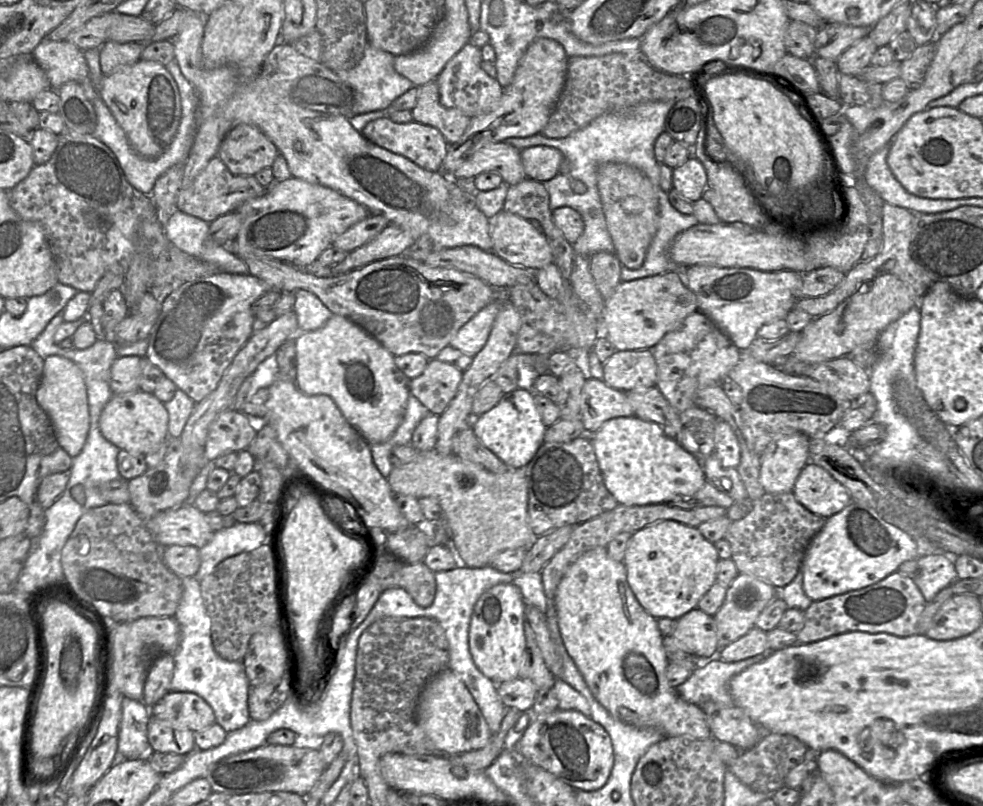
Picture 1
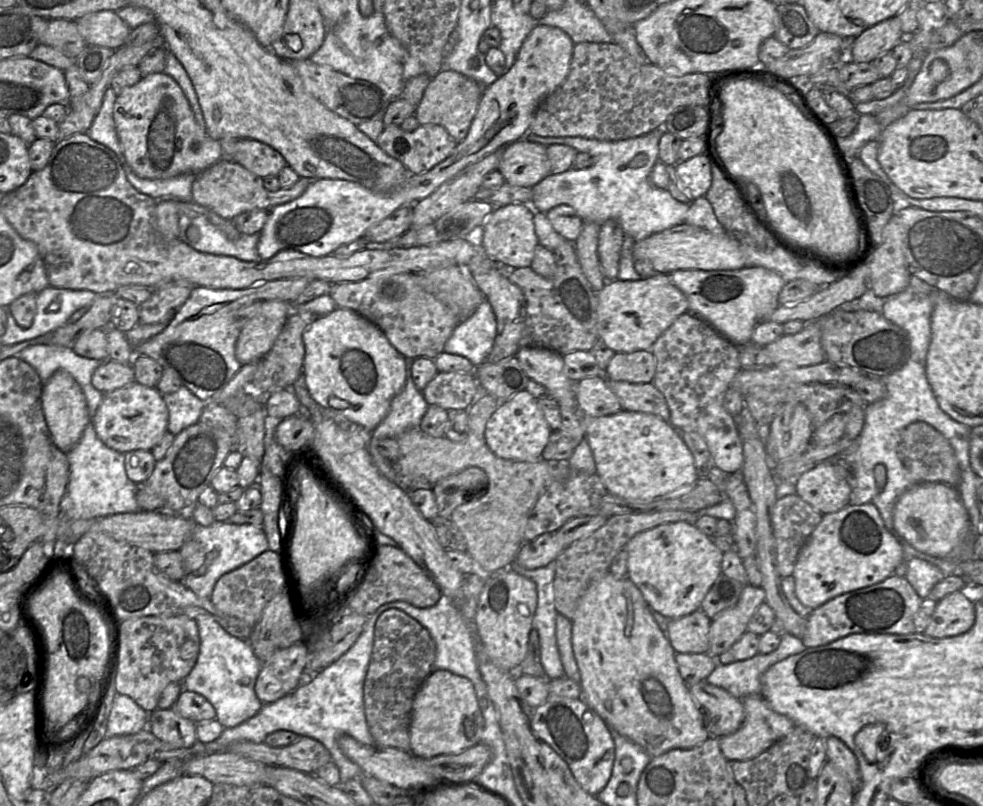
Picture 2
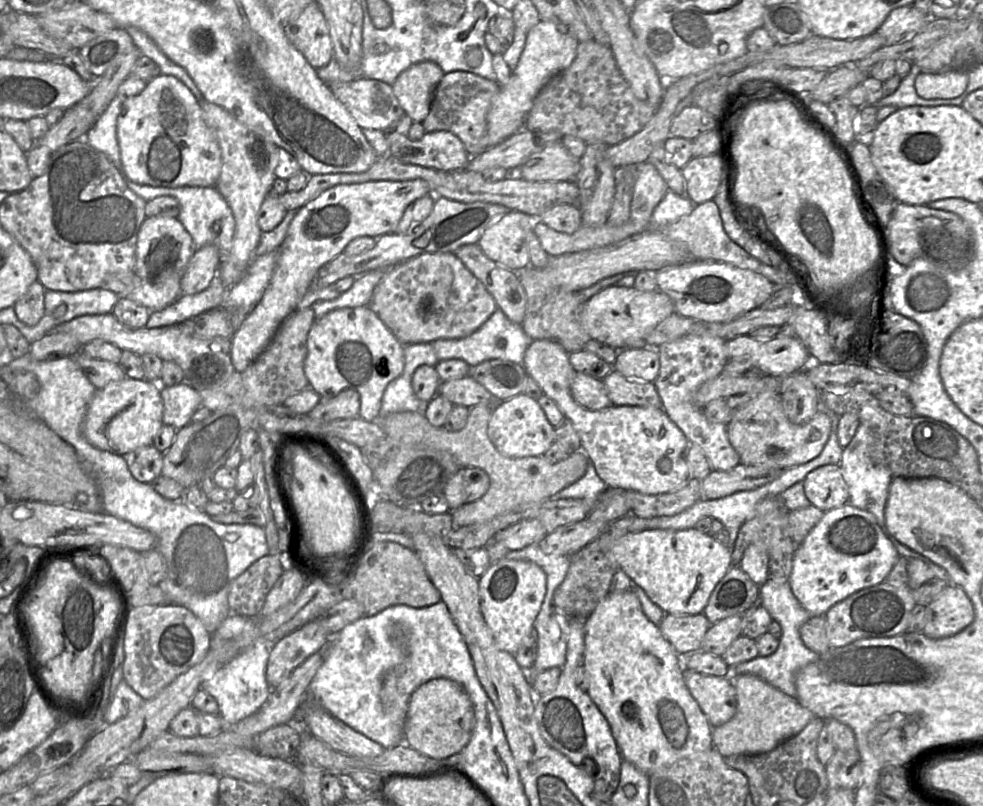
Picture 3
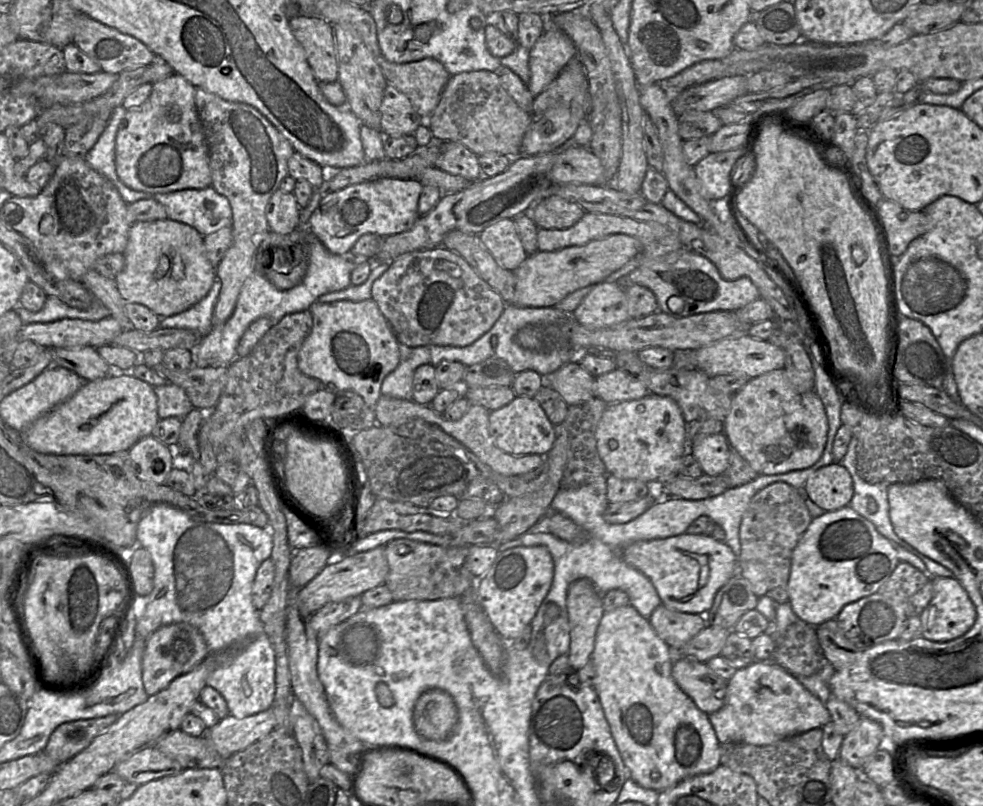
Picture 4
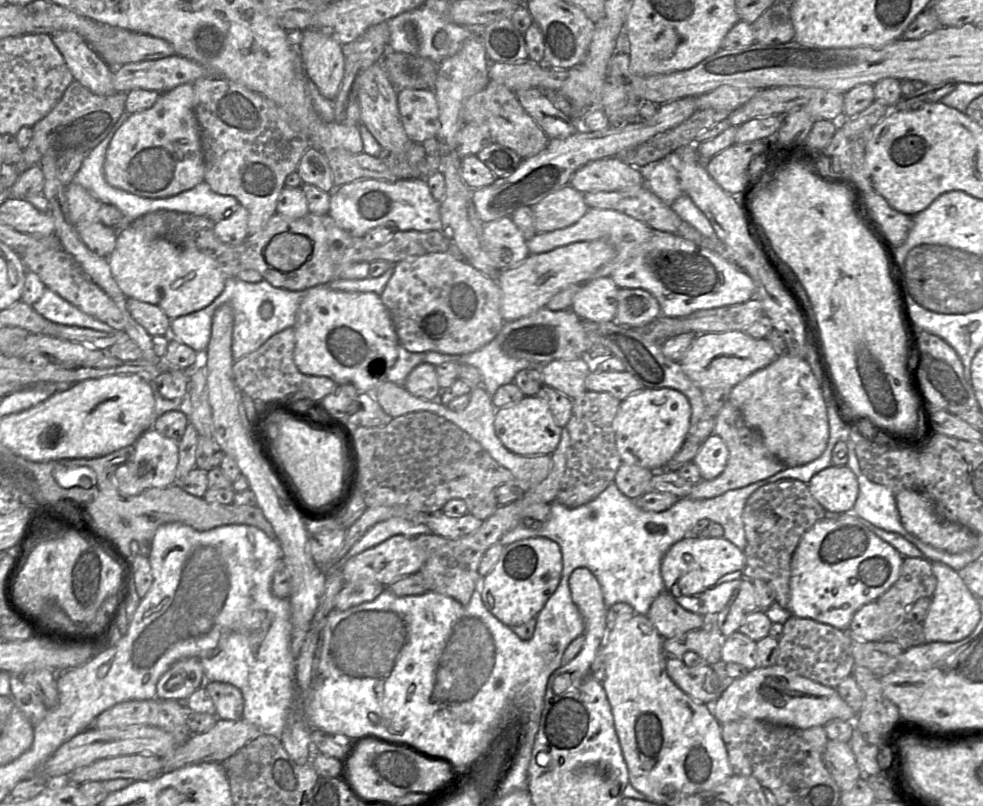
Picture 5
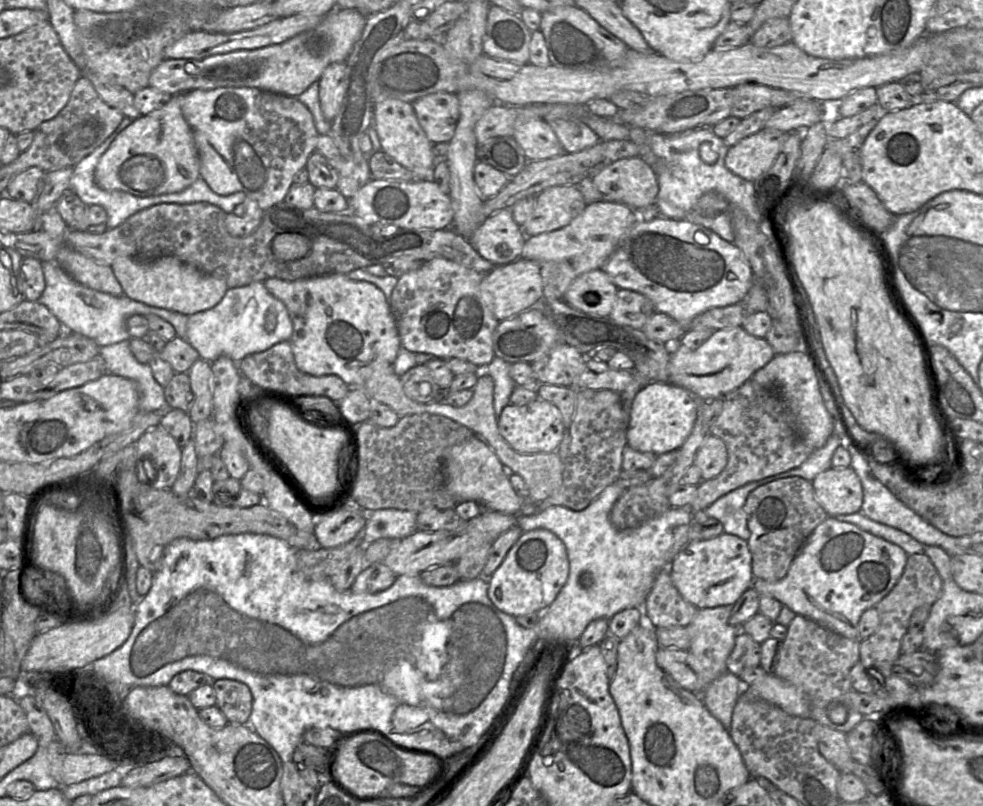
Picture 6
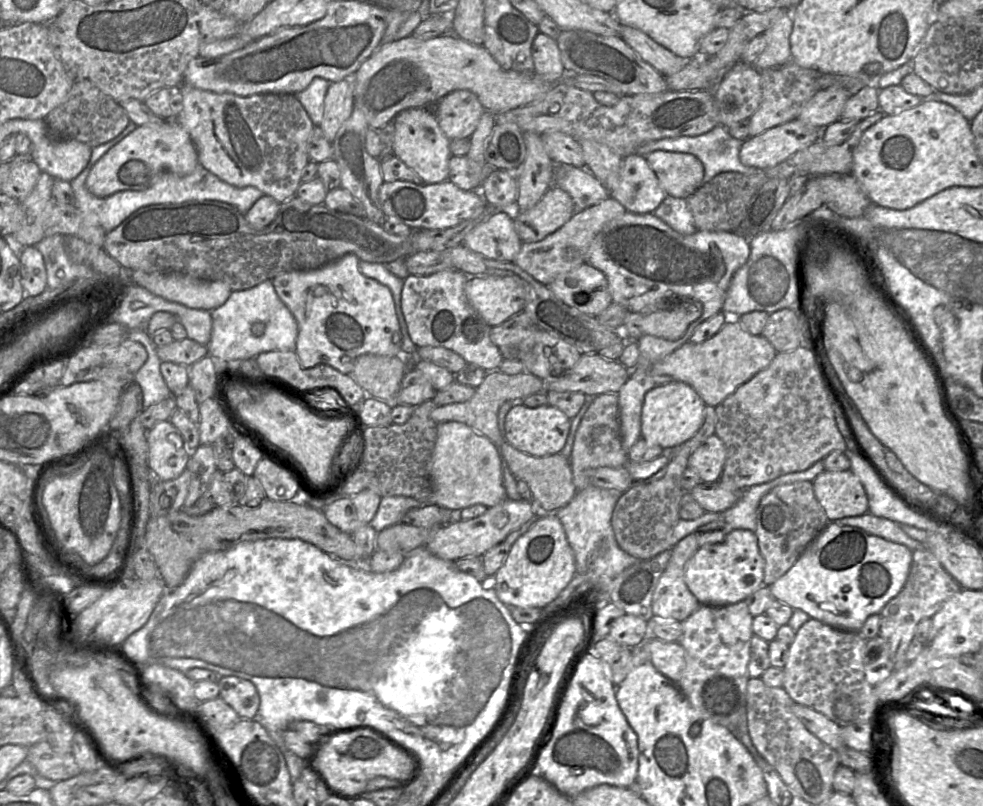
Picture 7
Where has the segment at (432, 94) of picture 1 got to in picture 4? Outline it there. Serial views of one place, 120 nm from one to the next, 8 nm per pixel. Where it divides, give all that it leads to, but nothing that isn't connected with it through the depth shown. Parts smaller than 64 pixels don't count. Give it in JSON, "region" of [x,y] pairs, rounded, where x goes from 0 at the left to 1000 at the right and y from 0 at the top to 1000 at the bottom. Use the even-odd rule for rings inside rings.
{"region":[[[481,88],[458,94],[433,155],[442,175],[463,175],[485,194],[505,189],[520,196],[530,191],[532,169],[542,149],[512,109],[507,89]]]}

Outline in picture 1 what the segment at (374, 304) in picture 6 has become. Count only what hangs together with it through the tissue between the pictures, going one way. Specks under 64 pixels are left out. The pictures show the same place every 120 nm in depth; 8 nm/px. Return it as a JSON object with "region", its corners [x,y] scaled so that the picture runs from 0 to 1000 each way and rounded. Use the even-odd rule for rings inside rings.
{"region":[[[347,391],[338,393],[325,408],[304,412],[301,426],[302,463],[300,478],[312,490],[333,490],[375,551],[394,547],[409,524],[417,489],[416,470],[402,452],[402,442],[379,417]]]}

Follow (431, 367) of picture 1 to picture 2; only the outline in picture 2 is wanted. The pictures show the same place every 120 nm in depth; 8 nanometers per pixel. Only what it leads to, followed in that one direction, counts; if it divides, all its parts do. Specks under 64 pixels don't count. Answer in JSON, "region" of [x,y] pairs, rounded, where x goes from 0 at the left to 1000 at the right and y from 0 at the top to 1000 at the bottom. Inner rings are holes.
{"region":[[[460,460],[446,462],[428,486],[436,502],[463,511],[475,509],[491,485],[483,463]]]}

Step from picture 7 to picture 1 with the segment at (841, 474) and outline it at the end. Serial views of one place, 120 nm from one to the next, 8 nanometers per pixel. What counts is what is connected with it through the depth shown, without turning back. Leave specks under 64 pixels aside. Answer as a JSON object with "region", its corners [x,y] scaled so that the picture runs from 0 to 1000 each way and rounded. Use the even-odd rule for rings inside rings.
{"region":[[[824,572],[811,592],[806,612],[820,632],[838,644],[867,623],[864,609],[856,599]]]}

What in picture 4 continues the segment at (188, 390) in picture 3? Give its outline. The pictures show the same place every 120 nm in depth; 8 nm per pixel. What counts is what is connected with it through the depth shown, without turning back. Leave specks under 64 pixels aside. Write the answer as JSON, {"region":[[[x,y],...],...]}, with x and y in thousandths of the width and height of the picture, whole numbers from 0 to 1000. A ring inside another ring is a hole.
{"region":[[[176,475],[157,480],[163,520],[180,517],[186,520],[196,504],[189,486]]]}

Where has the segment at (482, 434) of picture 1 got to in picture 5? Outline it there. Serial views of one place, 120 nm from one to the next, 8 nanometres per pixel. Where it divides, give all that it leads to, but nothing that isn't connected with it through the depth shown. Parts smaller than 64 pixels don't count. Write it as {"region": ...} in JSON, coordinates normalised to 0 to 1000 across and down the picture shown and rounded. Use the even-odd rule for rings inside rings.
{"region":[[[534,491],[528,499],[505,506],[504,537],[519,560],[531,566],[561,565],[566,557],[571,530],[566,526],[556,500],[545,491]]]}

